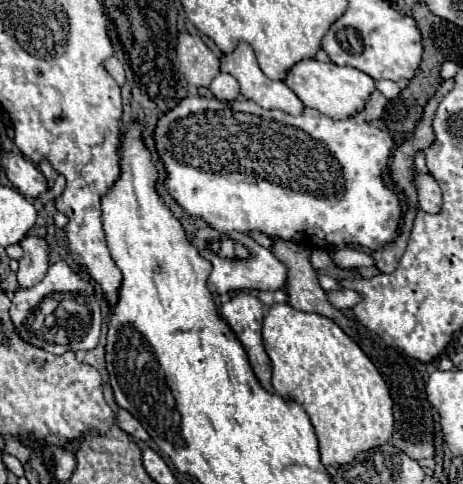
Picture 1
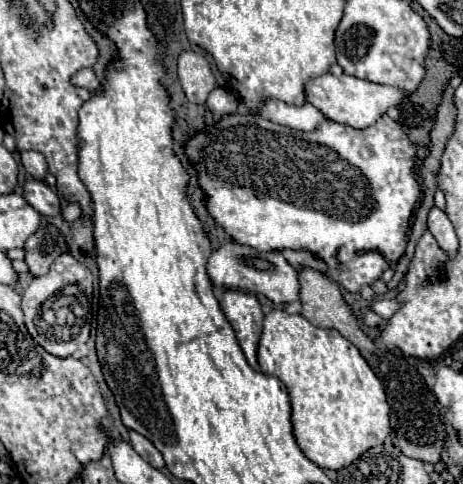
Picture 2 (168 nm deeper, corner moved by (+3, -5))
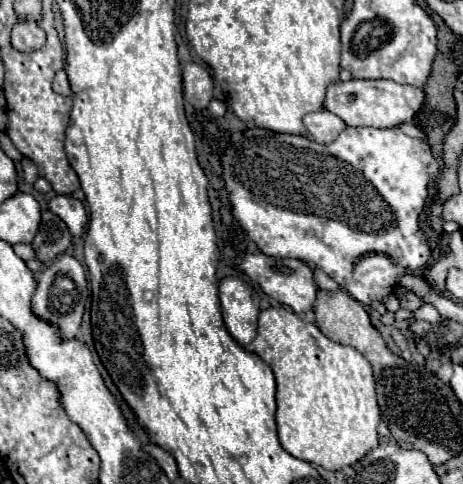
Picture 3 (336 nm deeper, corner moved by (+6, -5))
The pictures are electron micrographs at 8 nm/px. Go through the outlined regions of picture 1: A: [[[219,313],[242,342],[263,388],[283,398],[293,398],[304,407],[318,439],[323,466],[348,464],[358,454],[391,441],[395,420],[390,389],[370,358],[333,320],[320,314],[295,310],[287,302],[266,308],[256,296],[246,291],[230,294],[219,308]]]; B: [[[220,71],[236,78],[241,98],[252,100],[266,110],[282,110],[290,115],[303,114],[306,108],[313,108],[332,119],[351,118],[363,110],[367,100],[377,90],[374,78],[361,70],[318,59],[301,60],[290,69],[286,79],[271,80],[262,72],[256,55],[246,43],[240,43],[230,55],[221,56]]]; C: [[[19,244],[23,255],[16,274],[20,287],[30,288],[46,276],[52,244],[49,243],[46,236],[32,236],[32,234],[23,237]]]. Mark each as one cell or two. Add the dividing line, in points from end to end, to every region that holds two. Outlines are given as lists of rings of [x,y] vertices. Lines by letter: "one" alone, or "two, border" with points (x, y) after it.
A: two, border (266, 308), (260, 331), (263, 348), (271, 365), (270, 382), (274, 391)
B: two, border (283, 81), (294, 94), (307, 107)
C: one

